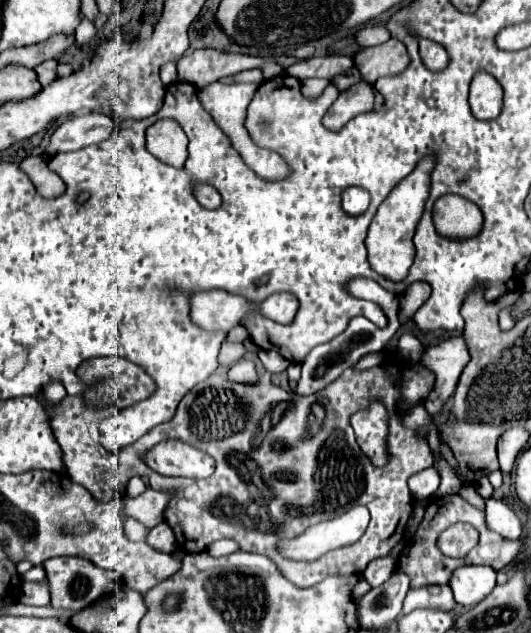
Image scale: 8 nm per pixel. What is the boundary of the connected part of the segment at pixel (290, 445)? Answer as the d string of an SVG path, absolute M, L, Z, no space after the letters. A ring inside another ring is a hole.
M380 366L364 372L348 368L338 380L328 384L328 388L312 396L296 396L294 392L286 392L272 386L268 378L260 378L258 384L246 386L230 384L230 380L222 376L210 376L182 398L178 412L170 422L156 426L120 456L86 438L78 438L78 442L74 442L74 432L70 430L60 432L64 426L74 426L66 416L80 418L80 414L74 412L90 410L82 404L82 398L64 398L54 410L48 412L56 412L52 414L56 416L56 438L62 440L60 444L64 450L68 476L88 488L92 496L96 496L96 480L100 480L100 484L108 484L108 488L120 488L120 492L124 492L132 476L146 476L152 488L174 492L166 504L164 520L172 526L176 542L182 550L204 552L212 542L230 538L238 542L244 552L268 556L290 582L306 588L332 574L350 576L364 572L372 560L386 556L404 536L414 502L406 482L412 474L432 466L434 460L428 442L418 440L414 430L402 426L402 416L396 410L398 394L398 378L384 376ZM370 398L382 400L392 414L388 462L380 468L374 466L370 458L364 458L360 448L354 448L354 430L348 424L350 414L366 408ZM168 438L182 440L210 454L216 460L216 472L204 480L186 480L166 478L150 470L140 460L142 454L150 446ZM326 440L328 450L322 450ZM354 504L368 506L372 516L368 530L356 544L336 548L314 562L286 562L276 552L276 540L298 536L308 526L344 514ZM262 508L266 508L274 524L274 532L270 534L262 534L260 530Z

